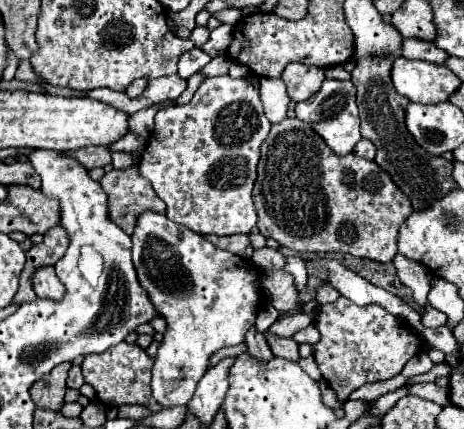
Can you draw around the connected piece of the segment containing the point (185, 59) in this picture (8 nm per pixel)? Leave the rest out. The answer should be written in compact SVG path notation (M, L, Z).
M190 49L188 53L184 53L180 57L180 63L178 63L178 75L182 79L188 79L190 75L198 73L206 63L210 63L210 57L202 51L202 49Z

